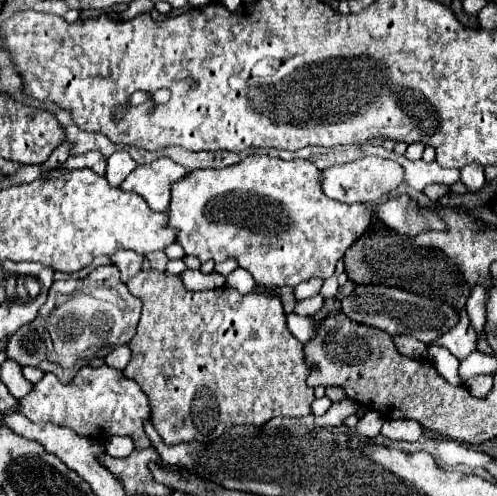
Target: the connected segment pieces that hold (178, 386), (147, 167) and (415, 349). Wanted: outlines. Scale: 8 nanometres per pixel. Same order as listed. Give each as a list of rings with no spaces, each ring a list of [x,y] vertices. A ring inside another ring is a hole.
[[[140,271],[126,285],[128,285],[130,293],[142,301],[142,317],[140,317],[140,323],[138,323],[138,333],[130,341],[132,359],[130,359],[128,367],[124,369],[124,375],[130,377],[132,381],[136,381],[140,385],[140,389],[148,395],[150,407],[152,407],[152,423],[154,423],[156,431],[160,433],[160,437],[164,439],[164,443],[168,443],[168,447],[172,447],[176,443],[190,443],[190,441],[208,443],[212,439],[218,439],[220,435],[224,435],[232,427],[240,427],[240,425],[262,427],[266,421],[270,421],[278,415],[282,415],[282,417],[304,417],[304,415],[312,413],[310,405],[314,401],[314,389],[306,385],[308,369],[304,365],[302,343],[286,327],[284,309],[282,309],[282,303],[276,297],[266,297],[266,295],[256,295],[256,293],[240,295],[238,291],[234,291],[230,287],[218,287],[218,289],[212,289],[212,291],[194,293],[194,291],[184,289],[178,275],[166,275],[166,273],[160,273],[160,271]]]
[[[160,157],[152,163],[138,165],[120,185],[124,191],[132,191],[144,197],[152,211],[166,211],[170,203],[170,183],[182,179],[188,171],[168,157]]]
[[[394,337],[394,343],[398,347],[398,351],[406,357],[416,357],[416,359],[426,359],[428,357],[428,349],[424,343],[412,339],[412,337]]]

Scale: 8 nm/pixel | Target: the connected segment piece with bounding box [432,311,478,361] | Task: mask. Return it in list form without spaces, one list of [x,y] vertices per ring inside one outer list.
[[[462,311],[460,322],[447,333],[434,340],[432,344],[447,348],[461,361],[477,348],[477,341],[478,336],[471,326],[466,311]]]

